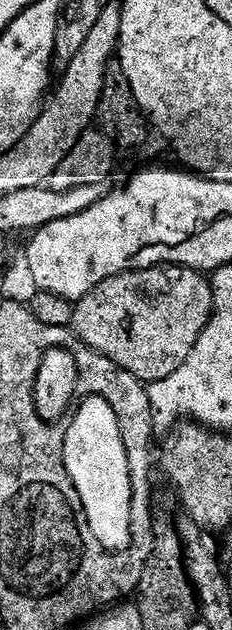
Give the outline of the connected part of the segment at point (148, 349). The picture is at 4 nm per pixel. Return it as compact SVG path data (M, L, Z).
M162 265L151 269L132 269L129 273L120 273L99 283L99 287L76 302L71 328L86 346L120 368L134 373L142 382L152 383L167 379L167 375L183 367L212 314L213 287L204 272L180 265Z

